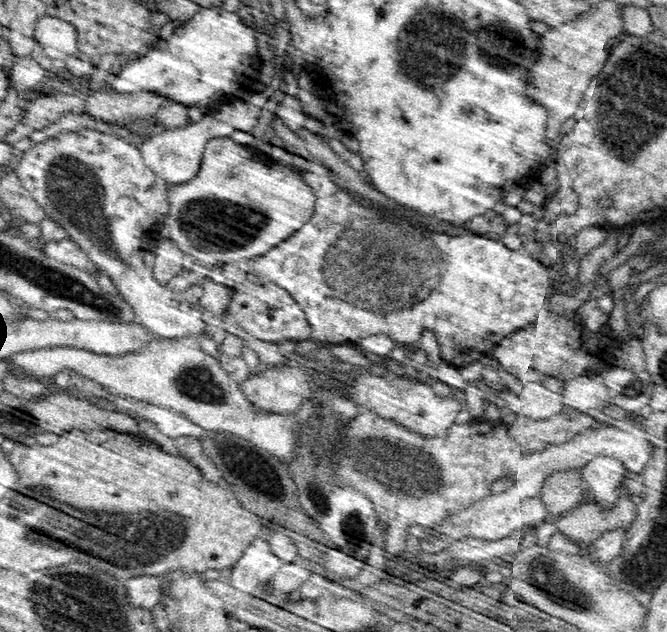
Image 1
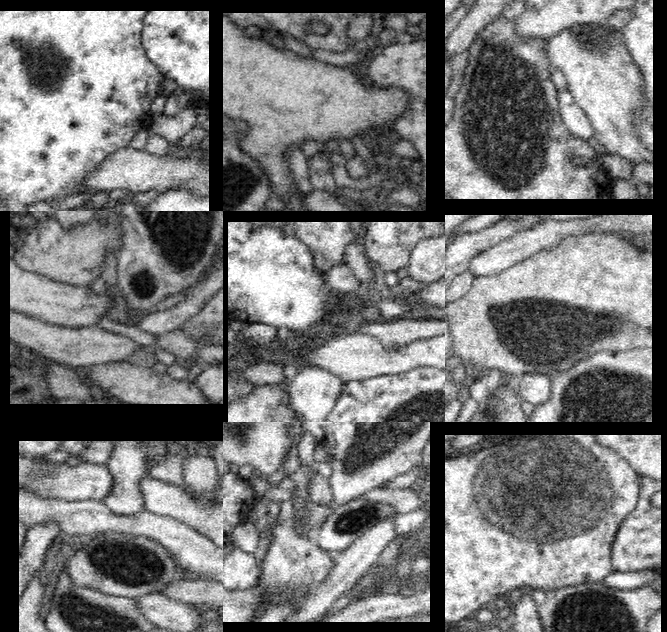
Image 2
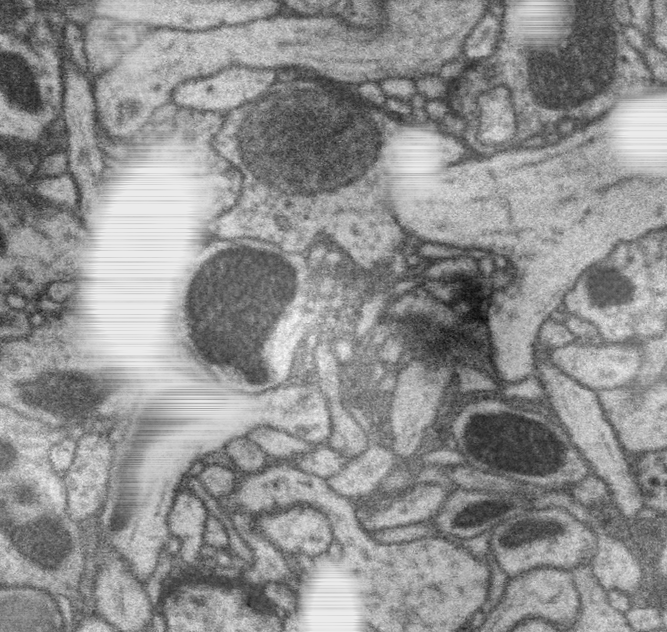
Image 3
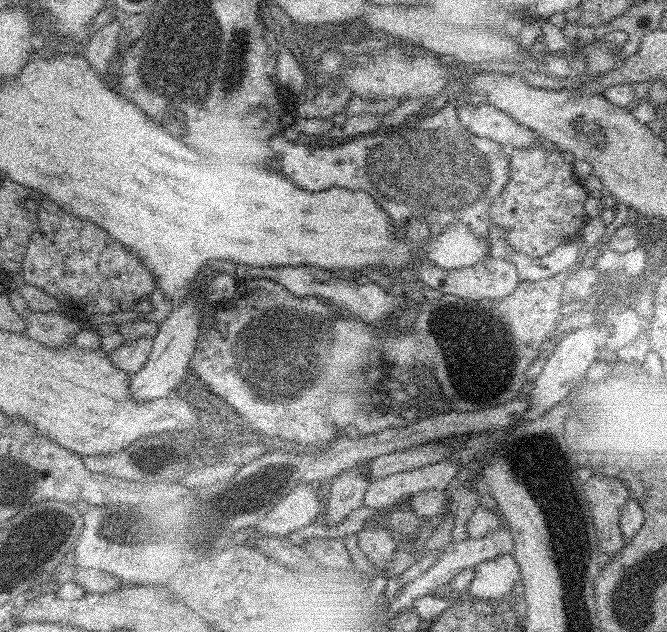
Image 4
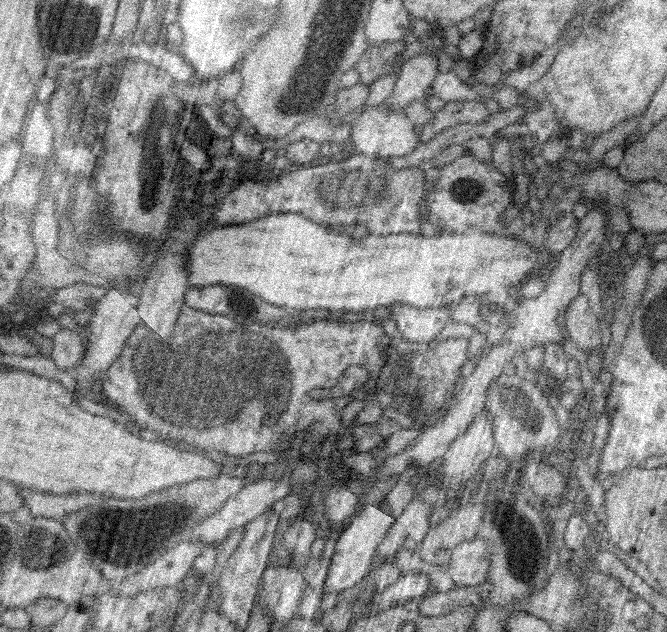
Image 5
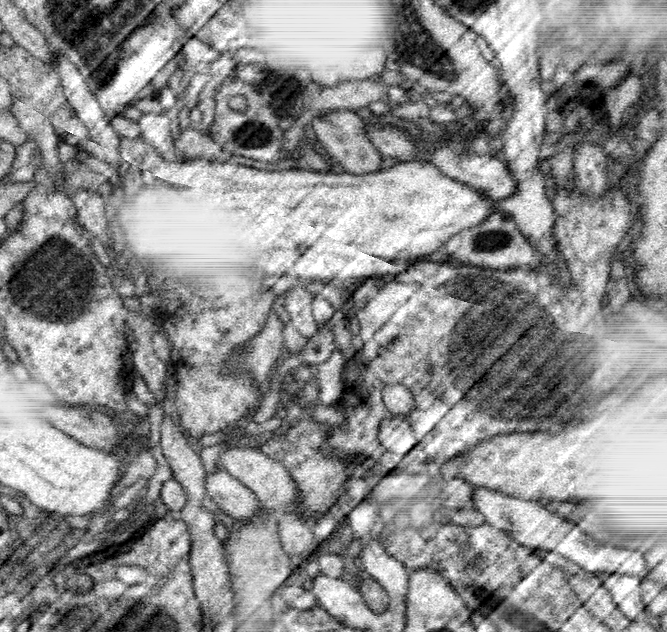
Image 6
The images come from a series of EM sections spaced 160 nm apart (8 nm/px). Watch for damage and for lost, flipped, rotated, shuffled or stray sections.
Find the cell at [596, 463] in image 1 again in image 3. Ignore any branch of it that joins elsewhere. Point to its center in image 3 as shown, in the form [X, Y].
[554, 212]

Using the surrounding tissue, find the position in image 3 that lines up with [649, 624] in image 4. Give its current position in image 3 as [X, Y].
[32, 555]

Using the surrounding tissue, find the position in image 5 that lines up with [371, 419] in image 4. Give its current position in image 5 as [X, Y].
[316, 448]

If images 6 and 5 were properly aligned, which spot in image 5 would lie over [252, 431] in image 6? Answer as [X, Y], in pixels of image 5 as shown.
[494, 468]

